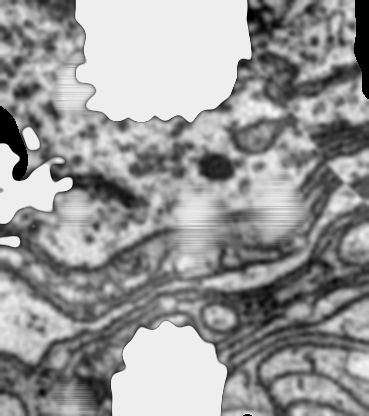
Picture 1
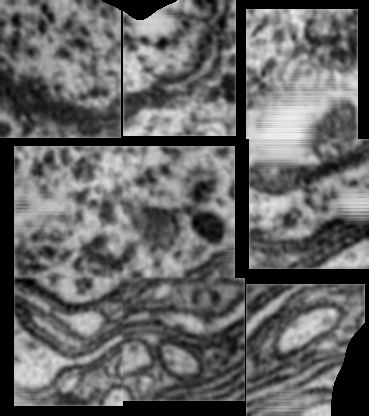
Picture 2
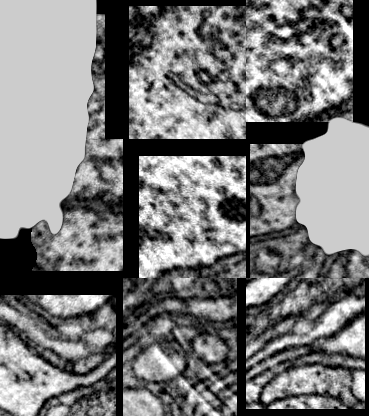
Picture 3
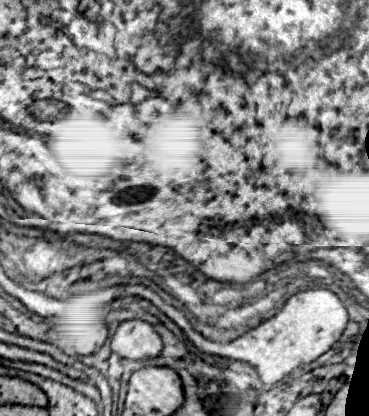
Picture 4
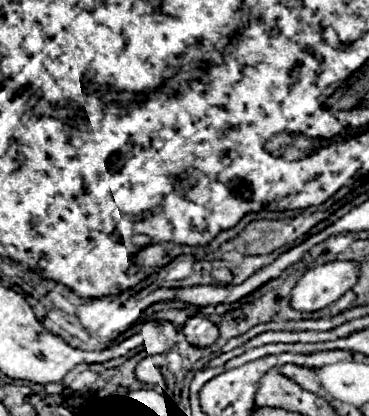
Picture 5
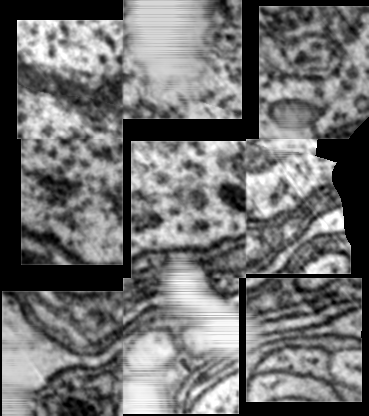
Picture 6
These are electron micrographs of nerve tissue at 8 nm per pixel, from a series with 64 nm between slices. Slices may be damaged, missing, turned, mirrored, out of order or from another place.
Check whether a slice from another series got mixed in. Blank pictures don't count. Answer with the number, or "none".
none

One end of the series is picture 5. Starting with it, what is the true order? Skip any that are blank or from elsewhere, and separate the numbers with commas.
5, 2, 6, 4, 3, 1

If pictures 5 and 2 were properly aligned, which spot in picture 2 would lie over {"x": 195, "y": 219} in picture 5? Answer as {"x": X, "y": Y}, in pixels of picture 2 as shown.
{"x": 165, "y": 266}

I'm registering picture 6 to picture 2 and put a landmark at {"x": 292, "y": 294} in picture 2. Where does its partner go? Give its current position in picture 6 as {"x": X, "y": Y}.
{"x": 294, "y": 249}

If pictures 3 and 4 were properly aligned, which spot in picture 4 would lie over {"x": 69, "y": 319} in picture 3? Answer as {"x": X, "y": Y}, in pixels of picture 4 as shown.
{"x": 232, "y": 283}

